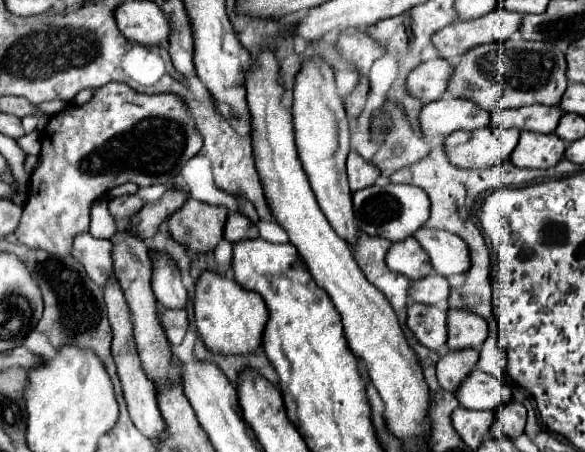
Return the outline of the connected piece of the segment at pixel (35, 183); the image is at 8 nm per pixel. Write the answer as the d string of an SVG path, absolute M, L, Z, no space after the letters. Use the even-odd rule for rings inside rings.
M110 82L102 90L94 90L86 104L70 104L66 110L52 116L46 128L40 132L42 152L40 164L30 176L28 200L24 204L20 226L16 228L16 238L20 244L30 248L42 248L50 254L66 256L72 250L72 240L80 232L88 232L90 226L90 206L94 200L102 198L108 190L134 182L138 186L170 184L182 166L198 154L202 148L202 138L194 128L194 120L180 98L174 94L140 94L128 84Z

